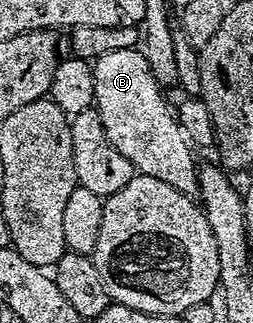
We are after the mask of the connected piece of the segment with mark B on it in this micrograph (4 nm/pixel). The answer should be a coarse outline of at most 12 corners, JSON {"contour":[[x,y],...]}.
{"contour":[[139,47],[92,64],[106,138],[198,193],[198,159]]}

